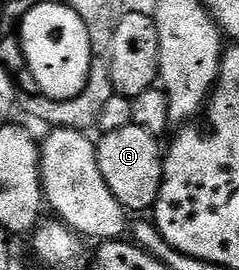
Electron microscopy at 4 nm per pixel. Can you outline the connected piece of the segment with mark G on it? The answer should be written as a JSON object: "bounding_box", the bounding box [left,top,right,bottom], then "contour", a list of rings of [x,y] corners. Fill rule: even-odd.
{"bounding_box":[95,124,164,214],"contour":[[[130,124],[125,130],[113,130],[102,133],[98,137],[95,153],[97,166],[101,166],[101,178],[105,178],[105,186],[113,190],[113,198],[121,202],[128,213],[143,214],[154,209],[159,191],[163,185],[164,149],[159,149],[160,141],[156,137],[145,134],[141,126]]]}

